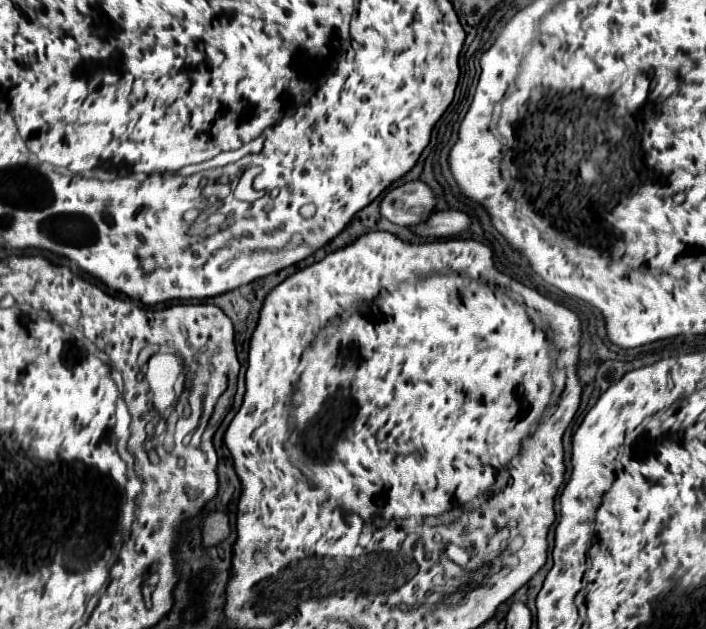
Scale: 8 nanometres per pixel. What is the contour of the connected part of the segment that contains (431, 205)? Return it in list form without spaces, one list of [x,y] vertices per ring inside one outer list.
[[[422,181],[404,183],[388,191],[380,203],[380,213],[398,225],[424,223],[436,209],[436,197],[432,189]]]

